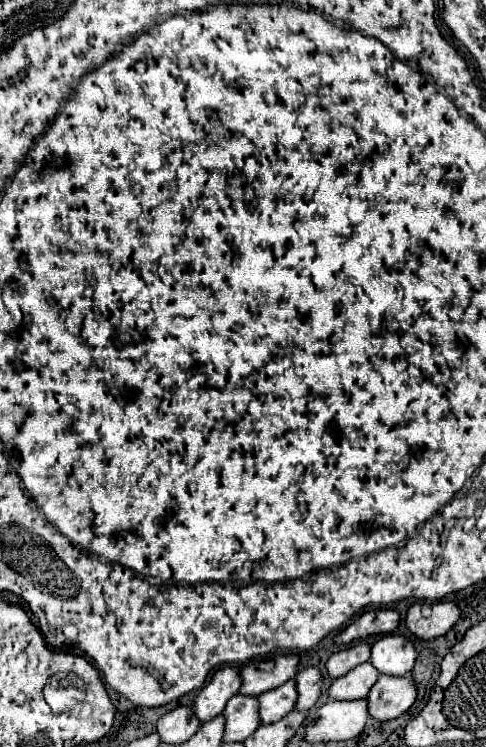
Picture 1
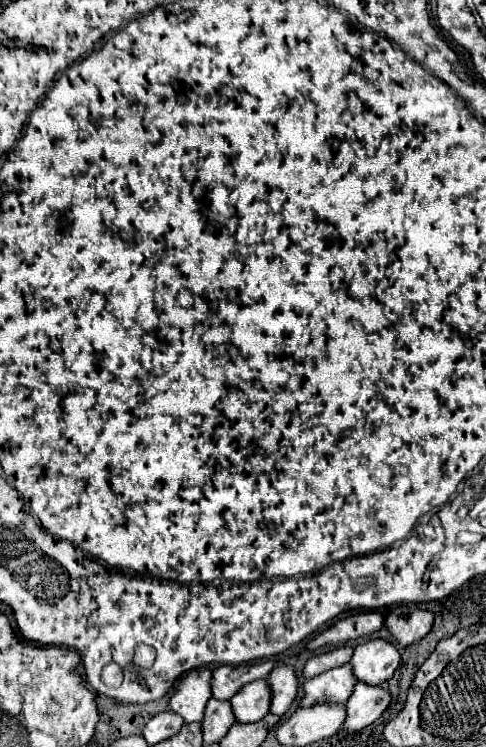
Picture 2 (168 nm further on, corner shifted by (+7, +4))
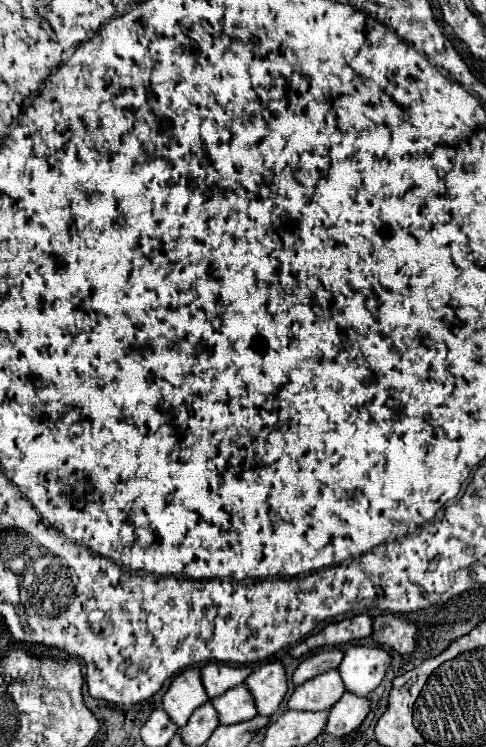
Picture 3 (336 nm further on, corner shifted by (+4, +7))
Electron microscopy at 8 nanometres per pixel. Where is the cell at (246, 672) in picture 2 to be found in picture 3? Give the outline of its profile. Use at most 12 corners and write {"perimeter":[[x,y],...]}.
{"perimeter":[[209,662],[201,666],[207,696],[243,684],[251,668]]}

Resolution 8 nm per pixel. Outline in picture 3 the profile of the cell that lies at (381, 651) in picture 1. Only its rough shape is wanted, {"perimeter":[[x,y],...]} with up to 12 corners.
{"perimeter":[[351,646],[337,670],[347,692],[367,696],[391,656],[379,646]]}

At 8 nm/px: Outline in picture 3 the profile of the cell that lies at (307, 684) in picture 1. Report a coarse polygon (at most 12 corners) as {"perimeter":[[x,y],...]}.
{"perimeter":[[279,660],[243,682],[261,716],[271,716],[287,692]]}

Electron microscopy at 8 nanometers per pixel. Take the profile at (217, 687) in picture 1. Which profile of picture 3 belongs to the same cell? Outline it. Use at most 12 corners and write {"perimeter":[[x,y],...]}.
{"perimeter":[[197,668],[177,674],[163,696],[169,720],[183,726],[209,698]]}

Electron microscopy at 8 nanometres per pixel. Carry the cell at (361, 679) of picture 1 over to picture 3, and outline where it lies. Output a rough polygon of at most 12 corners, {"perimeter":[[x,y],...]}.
{"perimeter":[[339,672],[297,686],[289,710],[329,710],[345,692]]}

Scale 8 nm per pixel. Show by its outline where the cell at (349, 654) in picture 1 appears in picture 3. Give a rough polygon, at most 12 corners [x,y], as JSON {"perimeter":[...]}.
{"perimeter":[[323,650],[305,658],[293,672],[295,686],[337,668],[343,652]]}

